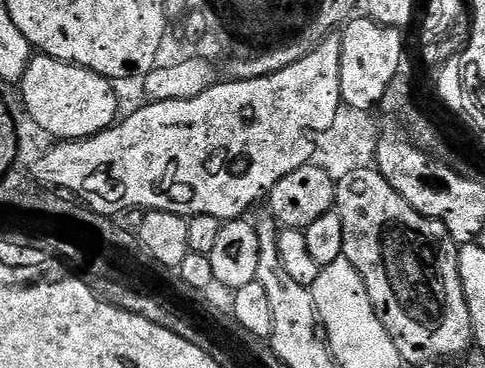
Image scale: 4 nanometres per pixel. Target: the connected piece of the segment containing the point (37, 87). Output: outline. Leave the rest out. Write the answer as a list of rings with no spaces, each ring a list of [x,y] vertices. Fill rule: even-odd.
[[[41,54],[32,58],[21,84],[28,117],[55,141],[88,139],[115,126],[121,115],[115,87],[103,75]]]

